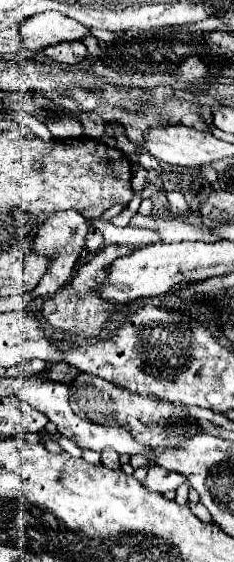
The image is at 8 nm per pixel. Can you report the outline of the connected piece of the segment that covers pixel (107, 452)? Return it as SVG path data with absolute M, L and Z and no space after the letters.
M103 449L101 451L101 463L109 469L119 469L121 463L119 463L119 453L113 453L113 449Z

